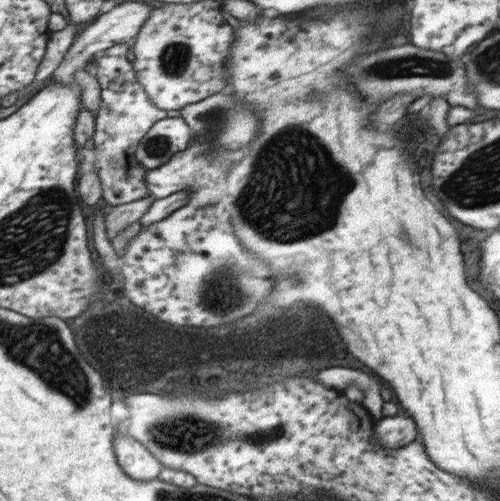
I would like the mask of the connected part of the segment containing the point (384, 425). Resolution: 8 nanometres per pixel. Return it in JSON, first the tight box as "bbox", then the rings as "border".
{"bbox":[374,416,418,448],"border":[[[383,416],[374,426],[374,438],[384,448],[402,448],[418,436],[416,423],[412,417]]]}

